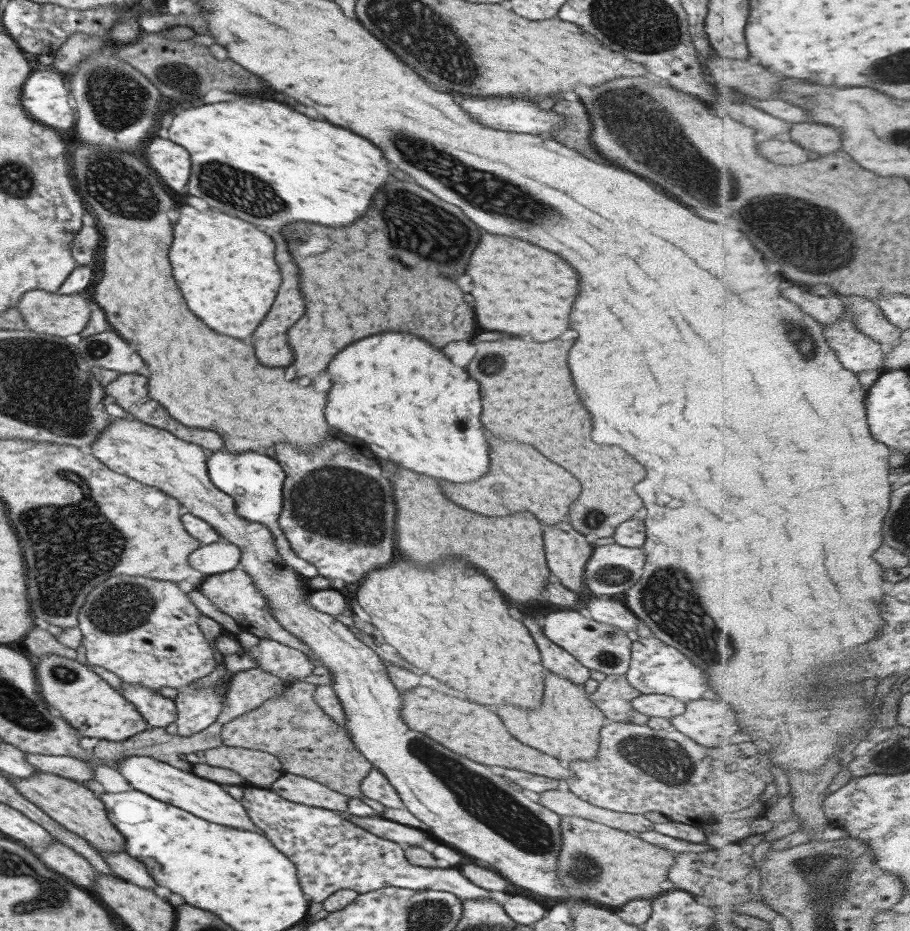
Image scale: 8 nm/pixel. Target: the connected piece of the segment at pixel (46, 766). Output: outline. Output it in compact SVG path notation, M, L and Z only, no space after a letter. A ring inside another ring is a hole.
M25 753L26 760L38 771L55 774L71 781L84 782L95 778L95 765L72 757Z

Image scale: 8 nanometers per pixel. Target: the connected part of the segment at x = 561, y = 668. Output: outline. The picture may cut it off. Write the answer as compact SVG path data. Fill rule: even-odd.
M526 616L524 626L530 630L538 650L541 652L541 663L544 665L546 672L554 673L568 679L576 685L583 685L590 679L591 671L582 666L576 658L557 644L554 644L540 628L534 618Z

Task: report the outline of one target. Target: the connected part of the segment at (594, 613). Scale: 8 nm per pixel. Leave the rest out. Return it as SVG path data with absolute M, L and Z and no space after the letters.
M602 594L598 595L598 597L591 597L586 604L584 612L590 619L602 624L611 624L627 632L637 630L636 625L639 622L637 616L625 603L614 602L608 595Z

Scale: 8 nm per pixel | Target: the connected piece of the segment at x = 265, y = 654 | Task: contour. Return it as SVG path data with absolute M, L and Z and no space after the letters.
M262 638L258 645L250 648L243 649L244 652L251 655L259 664L259 669L268 672L274 676L278 676L286 685L290 681L302 681L306 679L306 676L313 674L313 670L316 666L313 661L309 659L307 654L304 654L301 650L292 648L282 644L280 641Z

